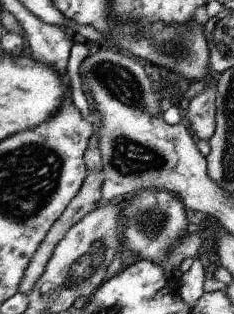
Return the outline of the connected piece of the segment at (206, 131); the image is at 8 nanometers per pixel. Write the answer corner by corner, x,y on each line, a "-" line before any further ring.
212,76
200,94
186,106
183,121
198,140
208,140
215,129
215,78

